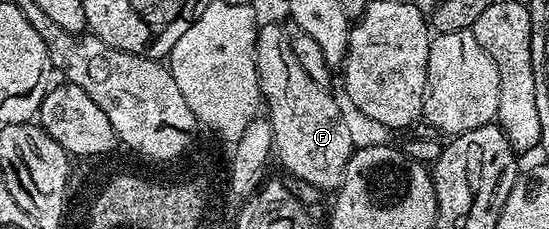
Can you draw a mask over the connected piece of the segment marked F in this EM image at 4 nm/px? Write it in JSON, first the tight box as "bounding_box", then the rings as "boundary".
{"bounding_box":[255,23,353,189],"boundary":[[[264,23],[259,29],[259,44],[255,48],[262,99],[271,107],[269,119],[275,135],[277,160],[293,175],[315,188],[338,189],[353,151],[351,128],[339,109],[339,104],[322,84],[313,82],[293,55],[289,38],[277,23]]]}

